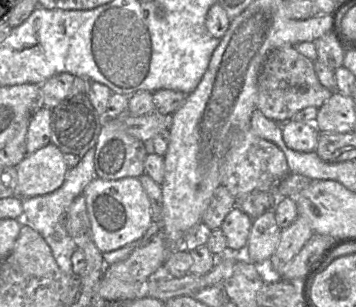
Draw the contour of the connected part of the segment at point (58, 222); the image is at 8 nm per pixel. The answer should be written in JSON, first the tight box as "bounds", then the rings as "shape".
{"bounds":[20,147,97,276],"shape":[[[95,147],[88,150],[77,166],[68,170],[63,184],[54,192],[36,197],[21,198],[23,207],[23,219],[20,220],[21,225],[29,225],[44,238],[52,251],[57,265],[68,276],[75,276],[72,269],[71,256],[77,249],[77,246],[65,229],[65,218],[68,208],[74,199],[83,195],[86,186],[97,177],[94,155]]]}

